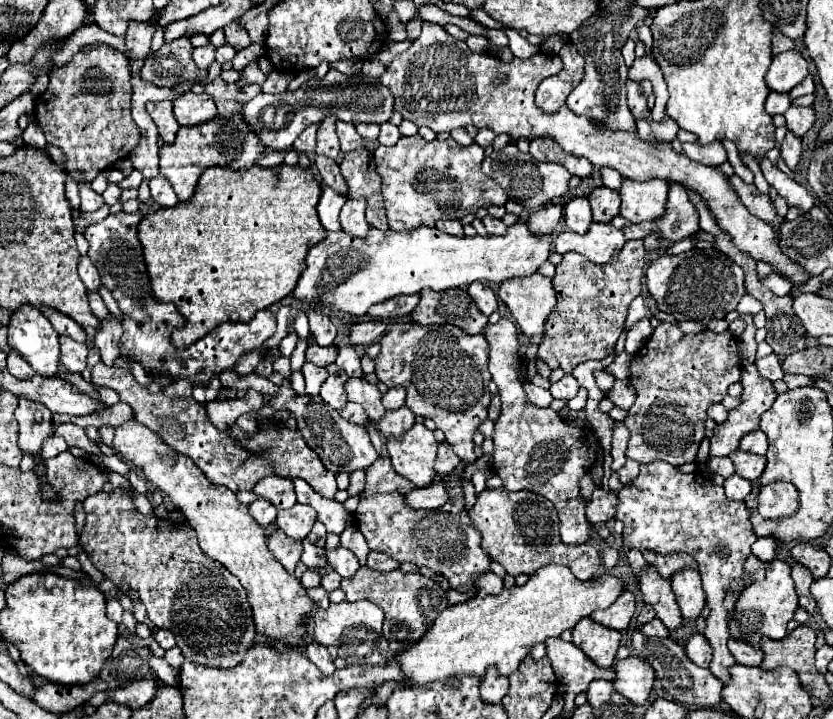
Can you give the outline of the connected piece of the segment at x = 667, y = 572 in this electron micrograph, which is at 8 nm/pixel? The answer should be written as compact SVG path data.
M670 554L670 556L656 556L654 562L656 570L660 572L660 576L664 580L670 580L676 572L684 570L684 568L696 568L698 570L698 562L692 556L686 554Z

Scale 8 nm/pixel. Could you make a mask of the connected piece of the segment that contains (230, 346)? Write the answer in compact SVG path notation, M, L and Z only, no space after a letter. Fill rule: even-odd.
M120 212L116 216L106 216L98 224L90 224L84 230L86 240L90 242L88 256L100 272L102 284L112 292L118 308L122 310L122 328L124 334L120 338L120 354L122 358L132 356L144 370L154 374L164 374L170 380L186 378L192 386L206 386L212 378L220 376L224 370L234 370L238 360L252 352L260 350L264 342L276 332L276 316L270 310L260 310L246 324L224 324L212 330L206 338L198 340L198 344L188 346L186 350L178 350L172 344L172 332L186 324L186 318L176 310L174 304L160 302L152 288L150 276L142 254L142 244L138 240L138 222L142 220L142 212L126 214Z

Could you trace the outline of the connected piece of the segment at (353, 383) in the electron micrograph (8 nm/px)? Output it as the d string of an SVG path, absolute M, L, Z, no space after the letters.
M348 378L346 394L348 394L348 400L358 402L366 410L368 418L378 422L386 414L378 386L370 384L366 378Z

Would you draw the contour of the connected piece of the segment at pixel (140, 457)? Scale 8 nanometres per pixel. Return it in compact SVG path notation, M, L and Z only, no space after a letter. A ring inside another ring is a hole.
M128 420L114 428L114 450L120 458L134 464L150 484L160 488L174 508L182 510L188 524L198 534L200 548L228 568L248 590L256 630L272 640L298 646L306 634L304 616L314 608L314 602L308 598L300 580L274 560L272 552L266 548L266 530L250 516L248 506L240 504L230 488L210 482L194 460L174 452L138 420ZM166 456L174 458L174 464L166 464Z

